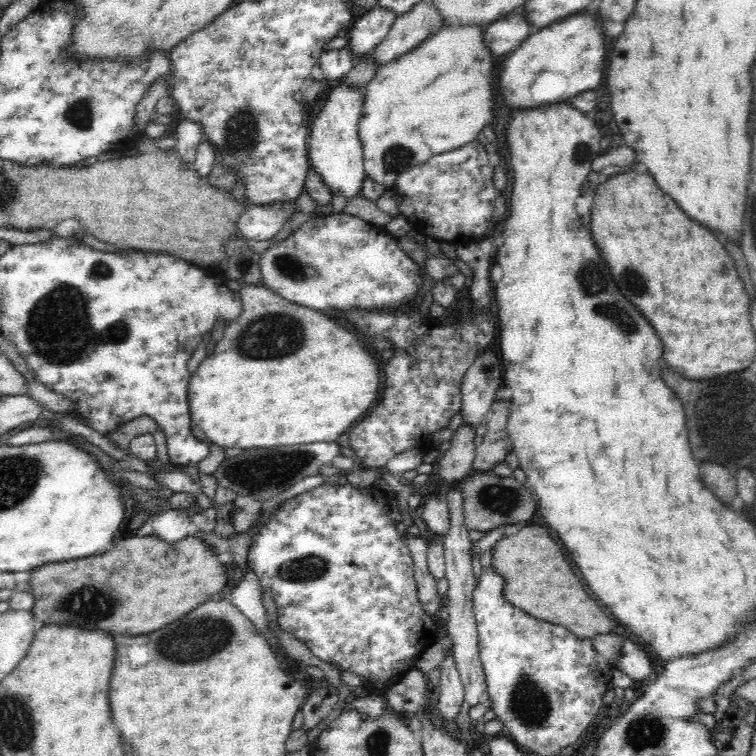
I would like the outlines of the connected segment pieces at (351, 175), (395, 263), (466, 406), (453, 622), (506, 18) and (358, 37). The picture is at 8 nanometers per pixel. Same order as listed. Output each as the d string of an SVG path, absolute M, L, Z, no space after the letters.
M346 83L334 87L328 94L324 107L317 114L307 138L310 167L318 173L318 178L327 186L332 196L344 196L347 200L358 196L364 184L364 149L358 136L358 120L362 114L365 90L348 87Z
M327 214L326 216L318 216L306 223L300 225L300 228L295 230L282 242L276 242L272 248L269 248L261 255L259 274L262 275L262 283L271 291L274 291L278 296L286 299L288 302L296 303L303 307L322 311L324 308L404 308L406 304L410 304L413 299L420 298L419 292L422 288L422 272L420 267L414 263L414 260L408 257L408 254L403 252L398 247L398 240L395 239L385 227L372 225L360 218L350 216L348 214Z
M482 351L462 378L462 425L476 428L494 402L498 388L502 386L502 363L496 352Z
M452 485L445 493L450 517L450 528L443 542L445 556L445 577L448 580L448 610L447 638L452 642L452 655L460 672L461 682L464 686L464 699L470 707L476 706L480 696L486 692L486 680L484 669L478 656L478 631L473 613L473 590L475 589L474 573L472 572L471 546L473 545L466 519L464 519L464 505L462 505L462 491L460 485Z
M514 10L484 27L482 41L492 56L512 52L530 36L530 23L526 22L523 10Z
M374 7L355 19L347 33L346 49L350 54L368 54L385 39L397 19L396 13L384 7Z

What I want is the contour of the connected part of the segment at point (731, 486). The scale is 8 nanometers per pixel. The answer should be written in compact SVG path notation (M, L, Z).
M702 461L700 464L700 478L702 482L716 494L716 498L724 504L730 504L730 500L736 496L737 484L726 468L722 468L714 461Z

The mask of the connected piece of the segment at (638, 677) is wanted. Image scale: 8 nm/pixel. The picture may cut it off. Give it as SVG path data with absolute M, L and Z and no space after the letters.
M630 640L622 641L621 653L614 668L620 670L635 682L642 681L648 677L648 674L654 674L652 672L654 670L652 660L648 658L648 654L636 644L632 644Z

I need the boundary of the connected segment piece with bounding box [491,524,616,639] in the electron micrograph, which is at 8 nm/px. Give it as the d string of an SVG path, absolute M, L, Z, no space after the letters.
M526 524L526 528L522 525L521 530L520 525L520 532L513 529L511 533L506 533L493 546L491 568L504 576L505 599L542 622L566 627L581 639L608 634L616 627L584 592L570 564L542 526Z

